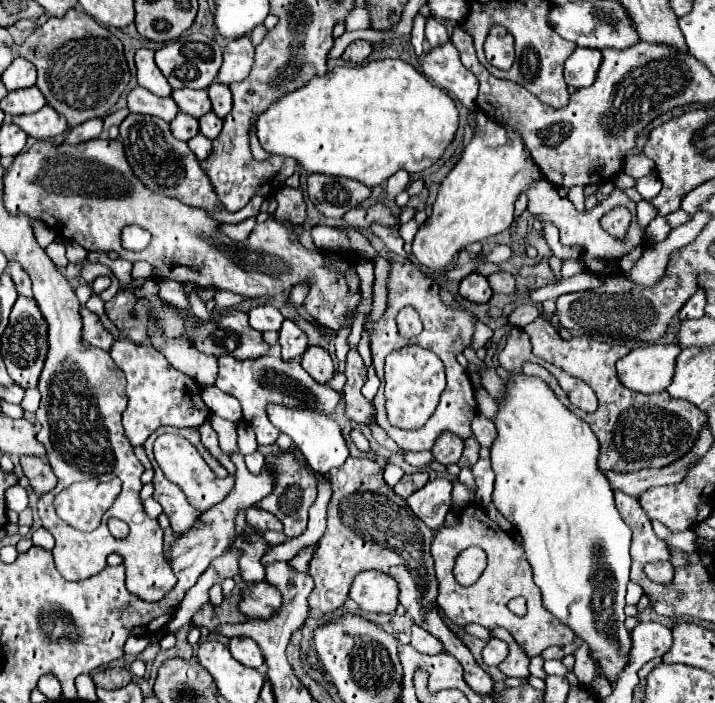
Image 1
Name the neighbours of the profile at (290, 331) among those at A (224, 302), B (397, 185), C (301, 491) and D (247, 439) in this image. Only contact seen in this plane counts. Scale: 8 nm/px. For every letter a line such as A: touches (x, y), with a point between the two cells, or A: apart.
A: apart
B: apart
C: apart
D: apart

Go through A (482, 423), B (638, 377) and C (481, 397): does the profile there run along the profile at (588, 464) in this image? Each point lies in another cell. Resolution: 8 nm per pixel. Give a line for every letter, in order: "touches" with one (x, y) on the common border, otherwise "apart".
A: touches (495, 433)
B: apart
C: touches (495, 411)

